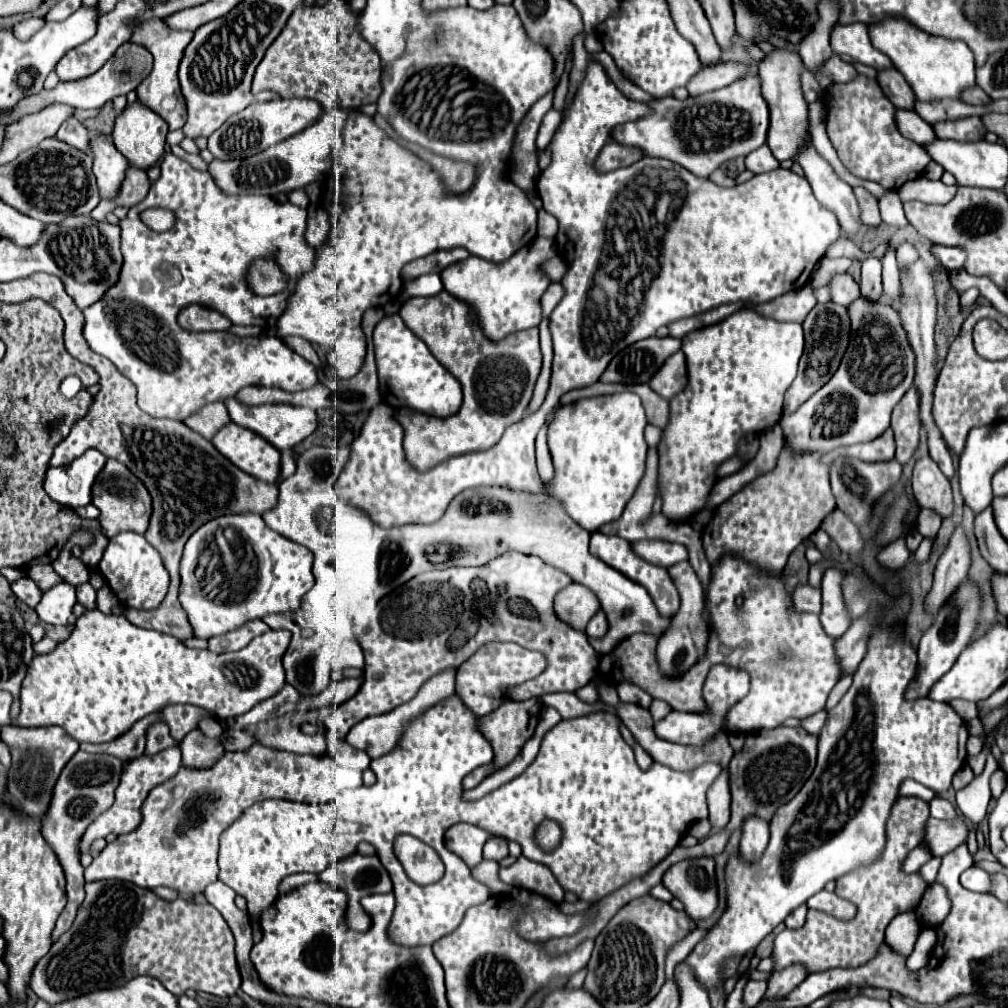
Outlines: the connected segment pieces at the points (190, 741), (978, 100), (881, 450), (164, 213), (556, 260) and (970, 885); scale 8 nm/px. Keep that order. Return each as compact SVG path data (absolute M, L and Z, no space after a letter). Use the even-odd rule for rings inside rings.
M193 729L179 747L183 751L183 767L187 769L209 769L225 755L221 741L205 737L199 729Z
M975 85L975 87L969 87L967 91L963 91L961 101L971 103L971 105L981 105L981 103L987 103L987 101L991 101L991 99L985 95L985 91L983 91L981 87Z
M887 429L883 435L879 435L873 441L851 445L851 447L841 447L835 451L837 455L849 455L857 457L861 461L891 461L895 457L895 441L893 441L893 431Z
M147 209L147 211L143 211L141 221L143 221L149 229L153 229L153 231L157 231L157 233L163 233L163 231L167 231L167 229L173 227L173 223L175 223L175 213L167 211L167 209Z
M553 257L553 259L549 259L549 261L545 263L543 269L545 269L547 275L551 277L551 281L561 281L561 277L563 277L565 271L567 271L567 263L565 263L561 257Z
M969 867L961 873L961 885L969 891L989 893L989 873L979 867Z

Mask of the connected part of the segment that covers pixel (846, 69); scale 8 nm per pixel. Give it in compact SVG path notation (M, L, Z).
M831 55L831 59L827 59L827 63L823 63L823 67L819 67L819 71L823 71L823 75L827 75L827 79L831 79L833 83L849 83L853 77L857 77L857 71L853 65L841 61L839 55Z

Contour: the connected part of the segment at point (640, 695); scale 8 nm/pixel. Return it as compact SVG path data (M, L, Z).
M621 683L617 685L617 691L619 691L619 699L621 703L635 703L639 707L651 707L651 701L653 697L649 693L645 693L643 689L639 689L637 685L631 685L631 683Z

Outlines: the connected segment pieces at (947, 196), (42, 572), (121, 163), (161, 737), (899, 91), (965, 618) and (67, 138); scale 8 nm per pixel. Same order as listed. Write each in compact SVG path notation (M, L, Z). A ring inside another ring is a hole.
M919 177L915 181L907 181L899 189L901 201L923 201L923 203L935 203L935 205L945 205L955 197L957 185L947 187L943 181L931 181L927 177Z
M35 565L35 567L29 567L27 575L41 587L41 589L49 589L53 587L55 583L59 583L59 575L53 571L51 565Z
M99 131L91 133L91 153L93 153L93 173L103 199L117 193L121 181L125 179L127 159L115 149L115 145Z
M163 721L149 725L149 729L147 729L147 749L145 749L147 755L155 755L155 753L159 753L167 747L173 747L173 745L179 745L179 743L169 737L167 725Z
M889 67L887 71L877 71L877 83L895 107L913 109L915 93L911 91L907 81L903 79L903 75L895 67Z
M973 583L961 585L951 595L951 599L941 607L941 611L935 617L935 623L923 633L923 637L919 641L919 675L915 675L915 683L911 683L911 687L907 687L907 699L919 699L919 695L927 697L931 687L937 683L937 679L943 677L953 667L959 653L971 643L979 607L981 607L979 591Z
M73 117L67 119L67 121L59 127L59 131L57 131L55 137L57 137L59 141L69 143L71 147L77 147L77 149L89 153L89 131L87 131L77 119L73 119Z

